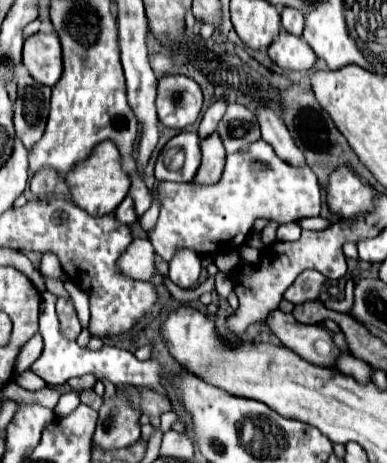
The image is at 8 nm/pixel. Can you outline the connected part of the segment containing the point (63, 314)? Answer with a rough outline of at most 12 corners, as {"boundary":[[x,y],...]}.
{"boundary":[[58,298],[62,334],[76,340],[82,332],[72,300]]}

